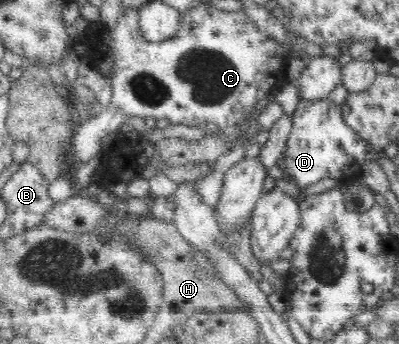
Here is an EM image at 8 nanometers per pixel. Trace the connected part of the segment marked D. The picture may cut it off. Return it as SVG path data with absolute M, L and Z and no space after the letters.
M329 96L316 101L300 99L292 119L293 126L282 155L282 179L295 184L300 193L303 188L313 186L323 178L339 180L347 172L355 174L365 164L369 144L344 123L340 105Z

